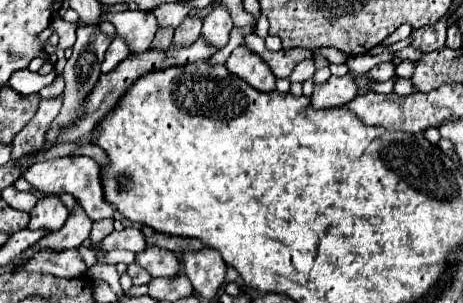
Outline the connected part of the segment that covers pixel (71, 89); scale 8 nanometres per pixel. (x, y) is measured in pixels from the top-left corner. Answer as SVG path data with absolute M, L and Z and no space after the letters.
M80 25L80 27L76 29L76 35L78 35L78 39L76 39L76 43L74 43L74 47L72 47L72 57L68 59L68 63L66 63L66 67L64 67L64 81L66 81L64 105L62 105L60 115L54 119L50 131L46 133L46 141L48 141L48 143L52 143L52 141L58 137L62 123L68 125L68 123L72 123L72 121L78 117L76 111L80 111L80 107L84 105L84 99L88 97L88 93L90 93L92 87L96 85L96 81L98 81L98 77L100 77L100 63L102 63L102 59L104 59L104 53L106 53L110 41L112 41L110 35L104 35L104 33L100 31L100 25Z

